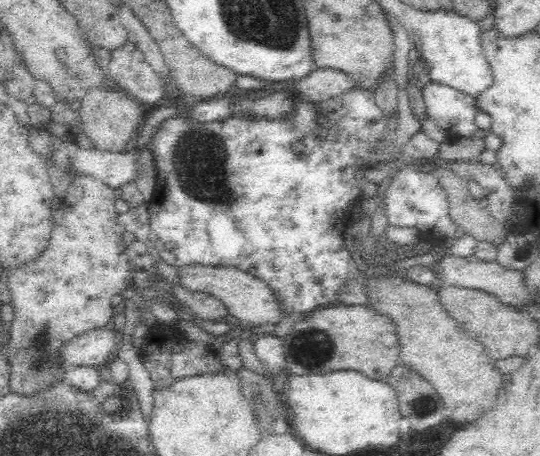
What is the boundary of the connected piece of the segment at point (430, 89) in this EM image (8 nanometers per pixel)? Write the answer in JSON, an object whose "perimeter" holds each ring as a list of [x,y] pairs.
{"perimeter":[[[431,82],[423,89],[428,117],[443,128],[448,140],[473,137],[478,132],[475,98],[446,84]]]}

